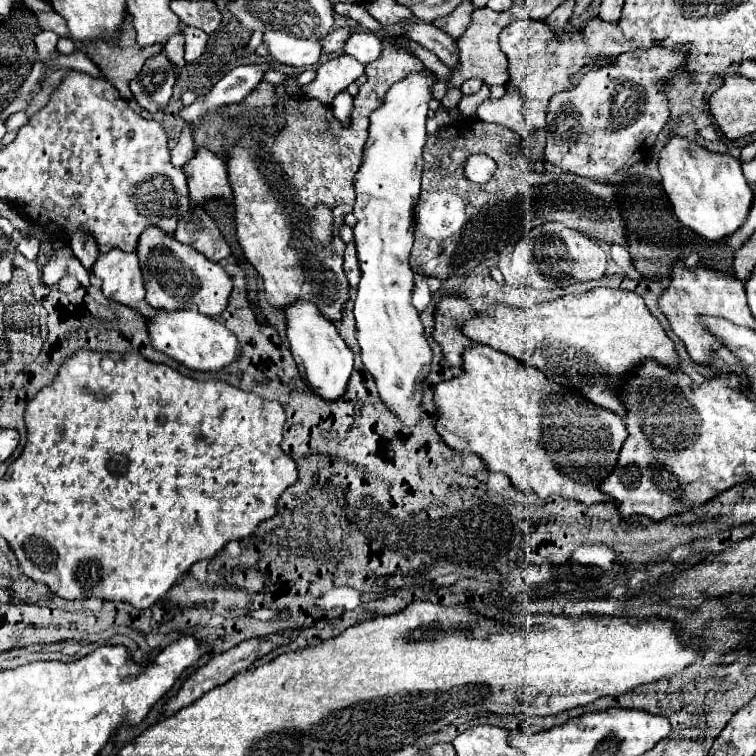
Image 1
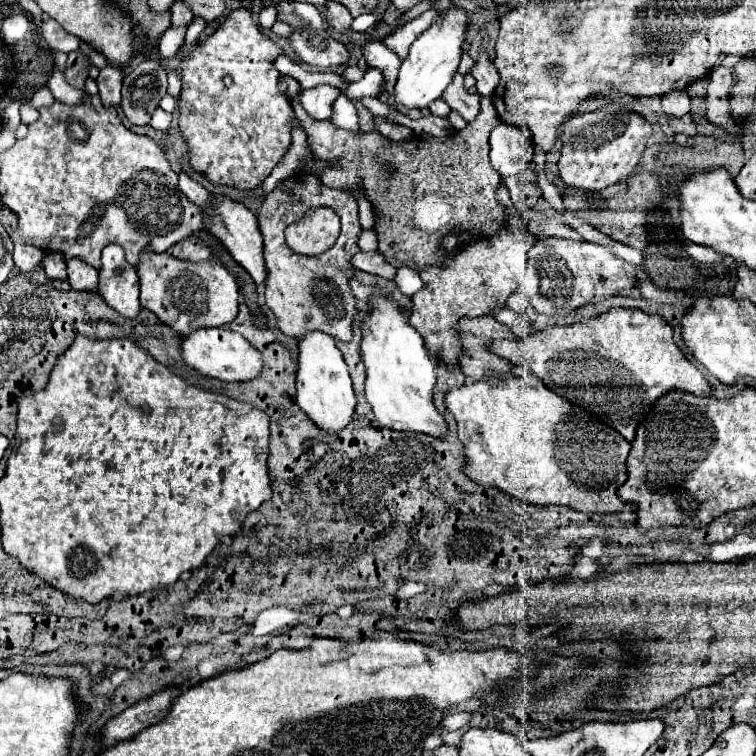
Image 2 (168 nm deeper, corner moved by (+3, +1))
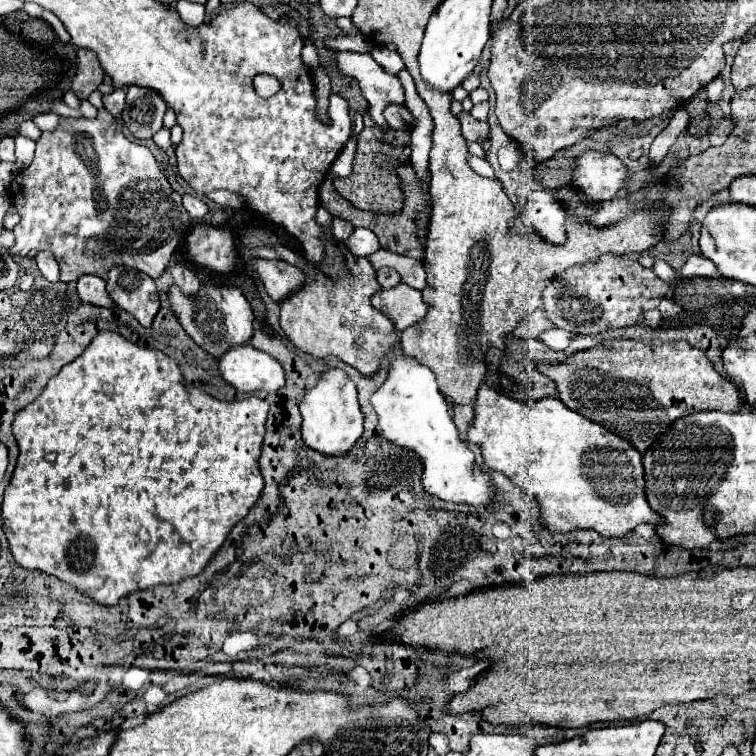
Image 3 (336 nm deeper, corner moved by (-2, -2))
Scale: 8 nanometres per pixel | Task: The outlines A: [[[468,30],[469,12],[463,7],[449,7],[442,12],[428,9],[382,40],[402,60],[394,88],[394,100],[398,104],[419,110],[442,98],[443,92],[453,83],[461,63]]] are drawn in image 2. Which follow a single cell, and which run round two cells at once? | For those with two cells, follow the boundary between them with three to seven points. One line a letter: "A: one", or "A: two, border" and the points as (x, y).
A: two, border (438, 11), (429, 25), (410, 44), (404, 60)

